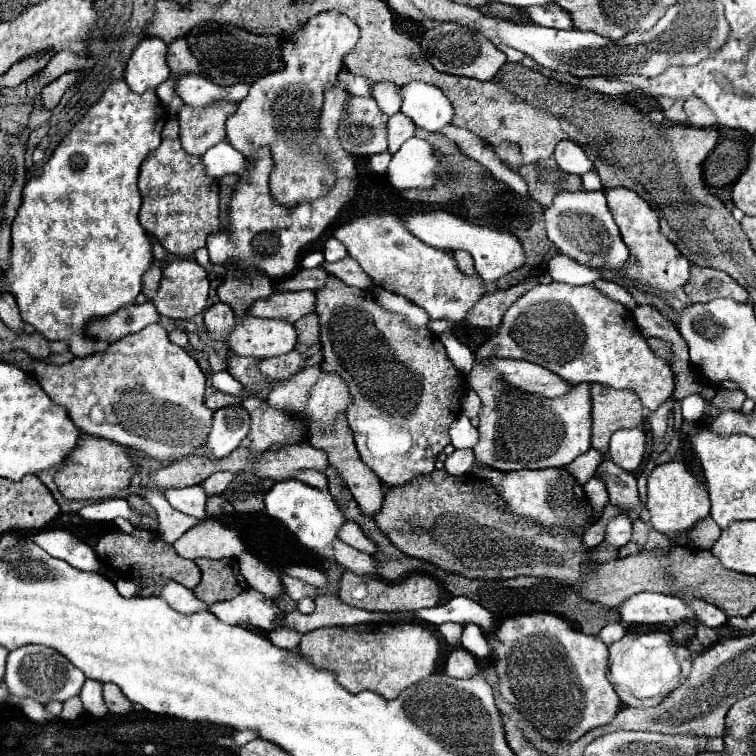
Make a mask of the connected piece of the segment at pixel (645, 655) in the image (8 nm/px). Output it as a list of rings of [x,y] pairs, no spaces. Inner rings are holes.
[[[667,632],[627,634],[609,646],[609,680],[625,706],[651,708],[663,702],[691,672],[691,654],[685,646],[671,640]],[[687,660],[687,668],[685,668]]]

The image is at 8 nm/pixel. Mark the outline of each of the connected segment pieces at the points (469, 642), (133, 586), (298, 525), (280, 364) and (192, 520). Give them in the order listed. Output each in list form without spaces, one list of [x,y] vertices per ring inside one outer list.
[[[467,624],[463,628],[463,633],[460,639],[462,646],[471,653],[475,653],[477,658],[481,658],[481,672],[485,670],[485,662],[483,658],[489,656],[489,646],[487,646],[487,638],[483,634],[483,630],[477,624]]]
[[[119,578],[115,582],[117,590],[121,596],[139,596],[139,590],[141,590],[141,584],[135,582],[135,580],[127,580],[127,578]]]
[[[283,480],[277,482],[265,496],[265,510],[269,516],[281,520],[295,536],[297,540],[309,548],[311,552],[315,552],[317,556],[323,558],[323,566],[325,566],[325,576],[329,578],[327,584],[327,594],[337,594],[339,590],[339,580],[341,574],[345,572],[337,562],[335,562],[335,550],[333,550],[333,540],[337,538],[339,528],[345,524],[345,516],[341,512],[341,508],[335,504],[333,496],[329,492],[321,492],[313,486],[307,486],[299,480]]]
[[[295,350],[295,352],[289,352],[287,356],[277,356],[275,360],[261,360],[261,362],[257,364],[259,372],[261,372],[265,378],[271,378],[271,380],[275,380],[275,382],[295,376],[303,366],[305,366],[305,358],[299,356],[297,350]]]
[[[147,490],[145,494],[141,494],[143,500],[147,500],[147,504],[157,512],[159,518],[159,534],[163,536],[163,540],[167,540],[169,544],[173,544],[177,538],[181,538],[189,528],[193,528],[195,524],[199,524],[201,520],[195,516],[187,516],[175,508],[171,508],[163,496],[163,492],[157,490]]]

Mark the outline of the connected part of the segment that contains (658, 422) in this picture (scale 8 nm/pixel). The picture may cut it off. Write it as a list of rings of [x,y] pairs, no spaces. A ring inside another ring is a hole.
[[[669,398],[669,400],[659,408],[659,410],[655,410],[655,412],[649,416],[651,432],[653,432],[653,438],[655,438],[655,440],[659,440],[659,438],[663,438],[663,436],[665,436],[671,410],[673,410],[673,398]]]

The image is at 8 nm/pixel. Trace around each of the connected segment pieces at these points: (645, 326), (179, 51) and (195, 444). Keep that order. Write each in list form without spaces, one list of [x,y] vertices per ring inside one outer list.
[[[637,306],[633,310],[633,316],[637,320],[637,326],[641,330],[641,334],[645,338],[663,338],[665,342],[671,344],[671,352],[675,358],[679,360],[689,360],[689,350],[685,340],[681,338],[681,334],[677,332],[675,324],[667,318],[663,318],[663,314],[655,308],[655,306]]]
[[[175,40],[169,44],[169,68],[173,74],[183,76],[183,74],[203,74],[203,68],[199,60],[191,54],[189,46],[185,40]]]
[[[149,324],[141,332],[127,334],[121,340],[109,344],[107,352],[75,358],[73,362],[67,362],[63,366],[39,362],[21,350],[5,354],[1,360],[21,366],[27,374],[35,376],[43,390],[51,396],[51,400],[65,406],[75,426],[85,434],[107,438],[121,446],[137,448],[161,462],[171,462],[175,460],[175,456],[195,452],[207,442],[207,432],[211,430],[213,420],[213,410],[205,406],[207,378],[199,364],[185,352],[185,348],[169,340],[167,330],[161,324]]]

